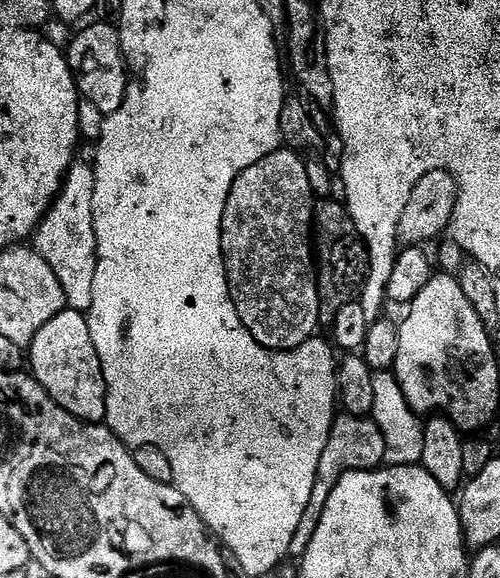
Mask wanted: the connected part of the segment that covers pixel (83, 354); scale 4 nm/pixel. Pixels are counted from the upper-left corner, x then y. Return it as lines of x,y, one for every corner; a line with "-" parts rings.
68,307
36,333
36,338
28,346
28,367
31,376
41,383
50,397
75,418
89,424
105,420
106,382
86,316
81,310

